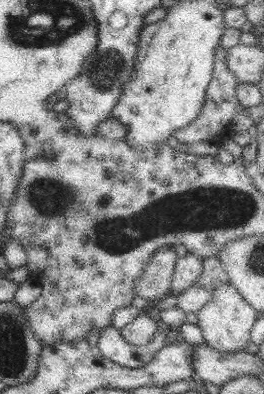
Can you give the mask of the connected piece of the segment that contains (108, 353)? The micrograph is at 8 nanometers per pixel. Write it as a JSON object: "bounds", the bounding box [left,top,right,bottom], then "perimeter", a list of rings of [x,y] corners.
{"bounds":[98,327,143,369],"perimeter":[[[107,327],[100,332],[98,349],[105,359],[115,362],[125,368],[138,369],[143,366],[143,362],[137,356],[137,348],[131,346],[121,334],[120,329]]]}

